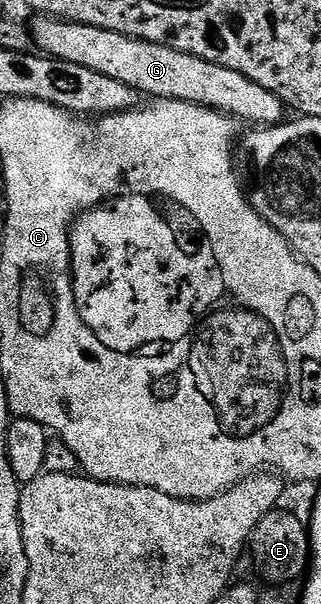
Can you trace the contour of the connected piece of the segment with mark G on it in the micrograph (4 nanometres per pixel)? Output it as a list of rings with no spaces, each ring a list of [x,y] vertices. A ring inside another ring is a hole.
[[[35,17],[29,23],[32,37],[35,39],[36,48],[42,51],[42,54],[49,55],[52,58],[61,61],[69,61],[73,65],[85,65],[85,69],[94,69],[95,72],[101,73],[101,77],[113,77],[113,81],[121,81],[121,85],[129,85],[129,89],[139,92],[140,96],[156,99],[176,99],[177,101],[185,101],[186,103],[195,103],[198,107],[210,107],[212,111],[222,111],[224,115],[234,117],[236,120],[244,119],[247,123],[255,123],[251,125],[278,125],[284,122],[285,108],[281,100],[273,93],[269,93],[269,89],[261,89],[261,85],[257,85],[257,81],[249,81],[249,77],[245,77],[241,73],[237,73],[233,69],[225,69],[225,65],[213,65],[213,61],[205,61],[201,57],[193,57],[189,53],[181,53],[177,49],[169,49],[169,45],[157,45],[153,41],[145,41],[144,39],[134,39],[128,35],[121,33],[113,33],[109,29],[101,29],[85,25],[84,23],[71,23],[67,19],[52,19],[50,17]]]

